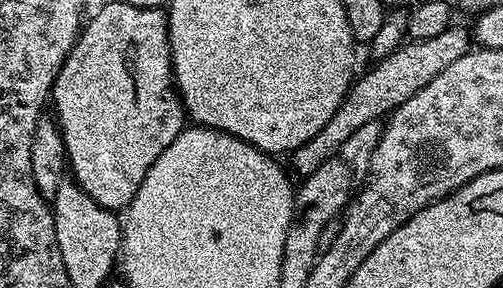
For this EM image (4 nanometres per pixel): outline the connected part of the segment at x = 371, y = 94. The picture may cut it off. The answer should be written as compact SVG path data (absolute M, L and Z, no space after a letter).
M459 23L449 25L446 31L434 35L431 39L405 40L404 44L390 55L379 58L373 69L361 77L359 74L353 80L348 94L342 99L338 111L334 111L330 123L326 123L326 127L322 127L322 131L318 131L314 139L306 139L302 147L292 150L291 172L300 179L314 175L314 171L318 171L318 167L322 167L322 163L326 163L326 159L330 159L330 155L334 155L338 147L342 147L342 143L346 143L346 139L350 139L350 135L354 135L354 131L362 127L362 123L387 118L399 105L406 103L410 95L418 95L418 91L422 91L426 83L438 79L438 75L442 75L442 71L446 71L450 63L462 59L462 55L472 52L473 48L473 34L469 30L467 33Z

